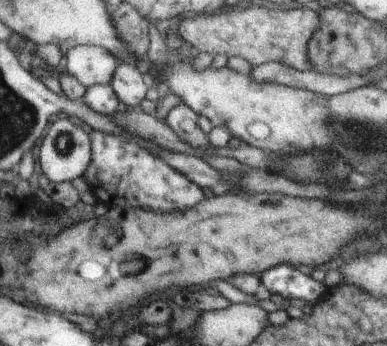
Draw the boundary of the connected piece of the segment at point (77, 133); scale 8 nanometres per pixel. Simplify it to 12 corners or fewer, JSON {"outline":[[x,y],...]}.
{"outline":[[61,115],[47,129],[39,163],[52,182],[84,177],[91,135]]}

